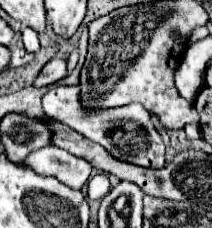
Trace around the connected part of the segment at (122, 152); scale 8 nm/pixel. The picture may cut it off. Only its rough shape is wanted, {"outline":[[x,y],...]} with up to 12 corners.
{"outline":[[54,86],[44,114],[114,158],[162,168],[164,142],[142,104],[86,110]]}

